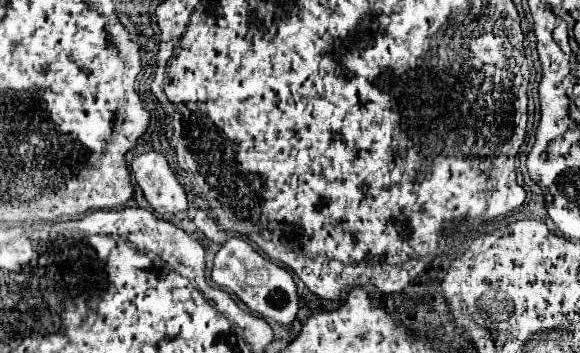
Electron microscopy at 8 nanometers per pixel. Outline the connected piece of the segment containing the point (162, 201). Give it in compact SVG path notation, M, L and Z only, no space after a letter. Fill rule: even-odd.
M140 153L132 159L130 169L154 211L178 213L188 208L187 195L162 153Z

